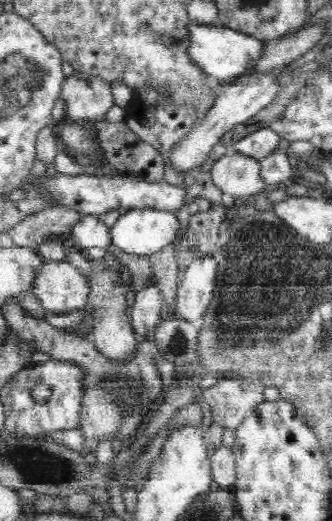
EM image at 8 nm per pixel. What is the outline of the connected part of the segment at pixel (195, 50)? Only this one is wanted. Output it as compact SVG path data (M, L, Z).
M196 21L186 23L186 56L200 71L216 77L221 83L230 83L238 78L238 75L250 67L254 57L260 53L260 45L257 39L240 33L235 29L224 26L214 21L208 25L200 25Z

